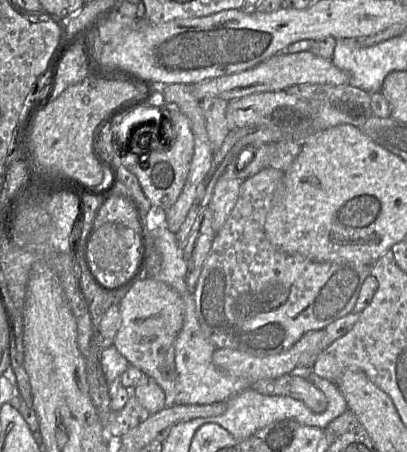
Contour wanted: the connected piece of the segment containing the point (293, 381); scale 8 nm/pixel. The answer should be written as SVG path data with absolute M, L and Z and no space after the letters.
M286 374L278 378L261 379L253 382L249 389L265 395L286 395L303 401L314 413L327 409L327 398L309 380Z

